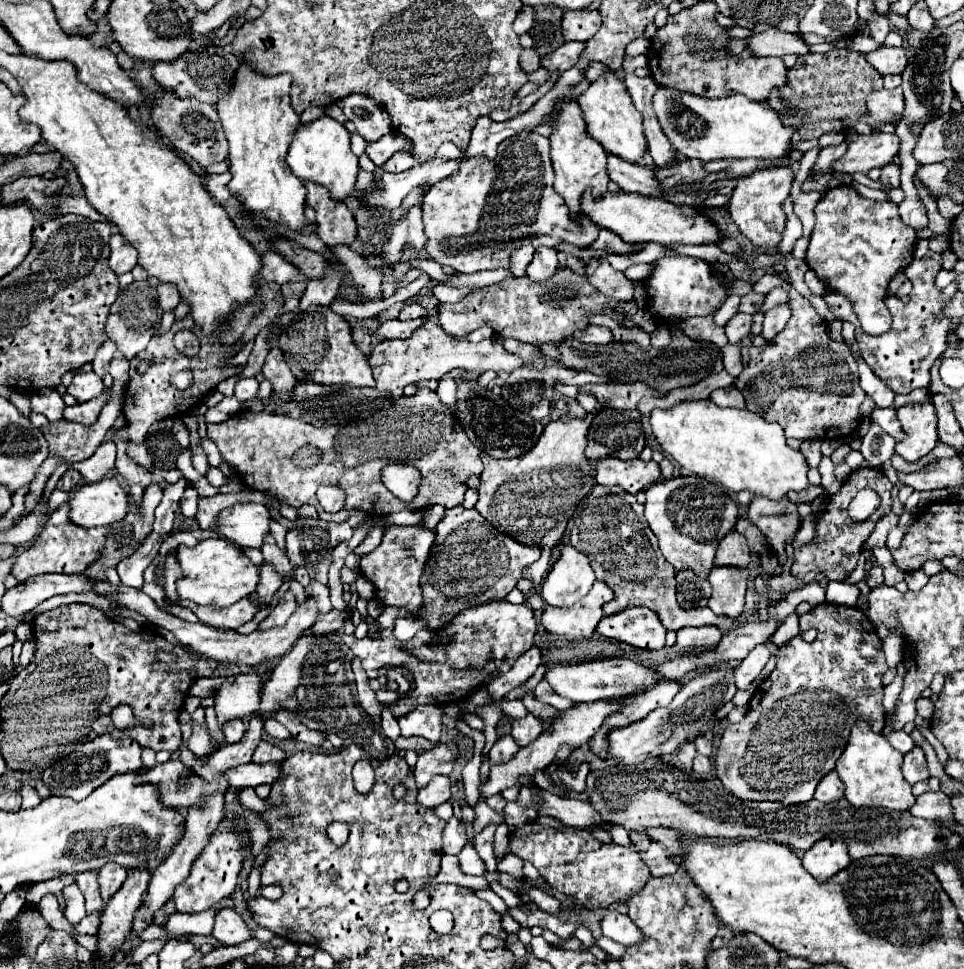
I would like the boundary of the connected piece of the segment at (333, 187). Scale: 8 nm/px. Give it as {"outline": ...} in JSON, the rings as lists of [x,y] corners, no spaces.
{"outline":[[[322,115],[320,119],[310,123],[300,123],[296,127],[286,161],[298,179],[308,179],[324,185],[338,201],[352,197],[352,193],[356,191],[354,183],[360,167],[358,157],[350,151],[350,133],[342,123],[328,115]]]}

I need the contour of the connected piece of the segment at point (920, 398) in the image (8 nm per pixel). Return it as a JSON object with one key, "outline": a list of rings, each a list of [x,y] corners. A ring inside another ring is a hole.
{"outline":[[[916,389],[908,395],[896,395],[894,407],[902,407],[902,405],[914,405],[914,403],[926,403],[930,401],[930,391],[928,389]]]}

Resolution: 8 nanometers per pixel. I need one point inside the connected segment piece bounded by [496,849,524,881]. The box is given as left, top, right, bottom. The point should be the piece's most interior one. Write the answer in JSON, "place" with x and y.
{"place":[507,863]}

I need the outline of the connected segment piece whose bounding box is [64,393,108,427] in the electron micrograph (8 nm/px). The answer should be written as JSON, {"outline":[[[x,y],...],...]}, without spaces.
{"outline":[[[104,393],[102,397],[98,397],[94,401],[86,401],[86,403],[74,405],[74,407],[66,407],[64,409],[64,419],[66,421],[74,421],[74,423],[82,423],[82,425],[88,427],[88,425],[92,425],[98,419],[106,399],[108,399],[108,393]]]}

